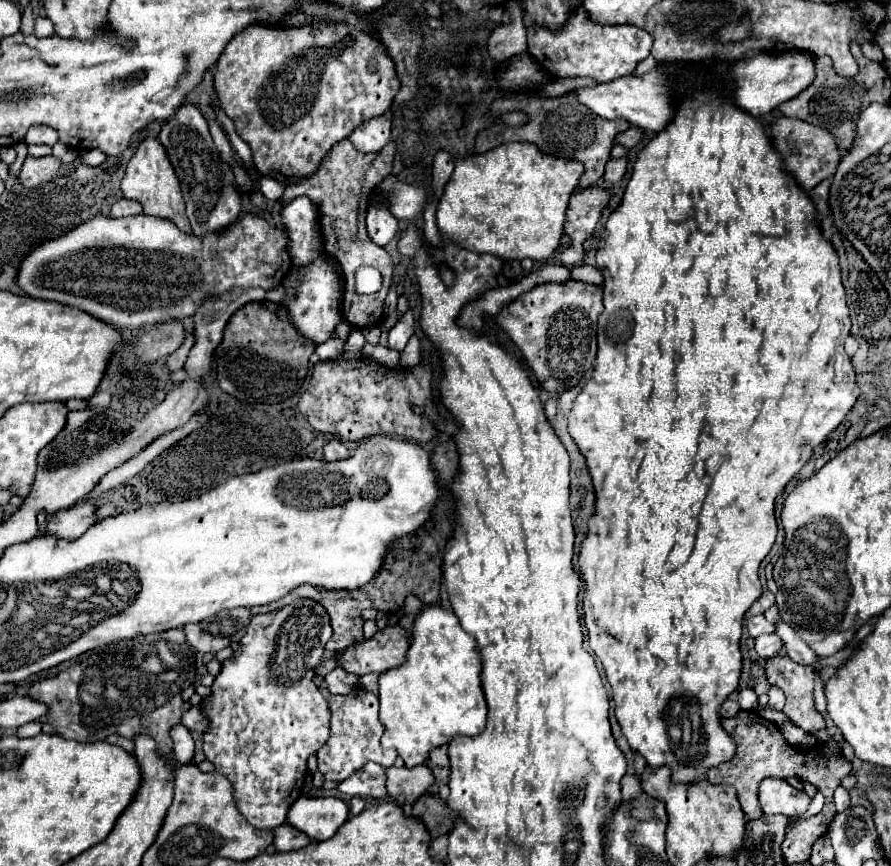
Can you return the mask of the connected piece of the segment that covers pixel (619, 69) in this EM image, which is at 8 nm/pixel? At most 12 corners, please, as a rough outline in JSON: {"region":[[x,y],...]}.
{"region":[[579,5],[559,33],[529,25],[527,53],[553,77],[631,75],[653,39],[595,25]]}

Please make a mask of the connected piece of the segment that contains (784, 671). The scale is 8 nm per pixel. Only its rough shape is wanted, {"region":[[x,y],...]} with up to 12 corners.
{"region":[[787,655],[767,661],[783,713],[805,731],[825,729],[813,701],[813,669]]}

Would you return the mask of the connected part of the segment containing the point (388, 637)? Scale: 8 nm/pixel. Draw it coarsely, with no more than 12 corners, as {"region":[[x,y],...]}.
{"region":[[399,625],[377,631],[335,657],[357,677],[405,661],[409,635]]}

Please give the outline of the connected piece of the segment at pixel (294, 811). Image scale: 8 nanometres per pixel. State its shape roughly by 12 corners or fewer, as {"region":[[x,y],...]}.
{"region":[[299,797],[287,823],[325,841],[349,819],[337,797]]}

